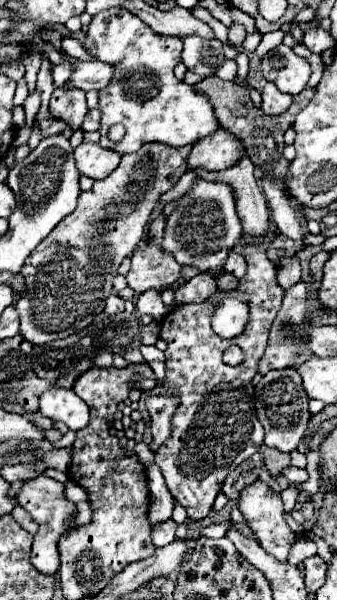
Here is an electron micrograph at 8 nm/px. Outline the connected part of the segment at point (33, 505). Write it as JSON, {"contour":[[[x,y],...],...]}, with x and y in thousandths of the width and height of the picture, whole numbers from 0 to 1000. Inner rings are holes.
{"contour":[[[119,790],[101,800],[77,800],[71,810],[59,813],[53,827],[47,827],[53,840],[89,853],[89,860],[113,870],[113,887],[101,893],[101,907],[95,907],[95,923],[89,923],[89,937],[125,953],[125,957],[166,957],[172,943],[178,943],[178,927],[172,927],[172,897],[208,880],[202,867],[220,857],[220,840],[208,840],[190,830],[190,807]]]}

